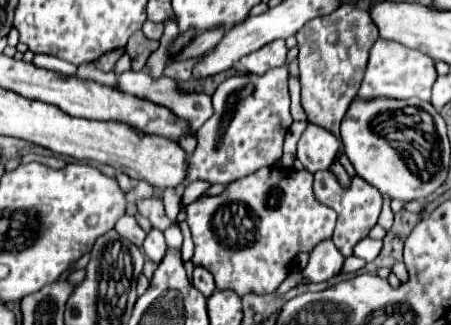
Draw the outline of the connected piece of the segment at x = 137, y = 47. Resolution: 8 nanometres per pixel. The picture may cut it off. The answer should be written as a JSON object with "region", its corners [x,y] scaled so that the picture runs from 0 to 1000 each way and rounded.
{"region":[[[304,95],[277,138],[277,163],[290,175],[290,212],[313,218],[322,206],[322,188],[339,157],[348,157],[348,145],[353,145],[353,126],[330,126],[313,95]]]}

